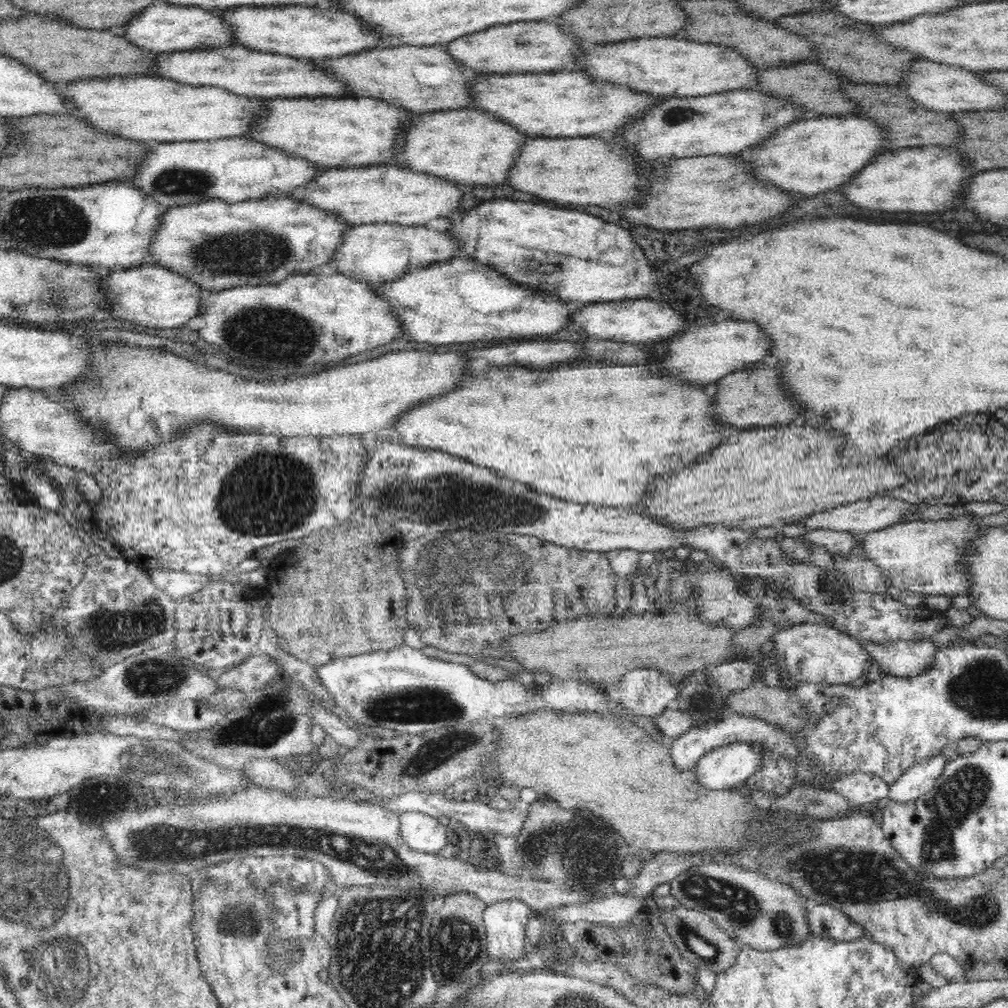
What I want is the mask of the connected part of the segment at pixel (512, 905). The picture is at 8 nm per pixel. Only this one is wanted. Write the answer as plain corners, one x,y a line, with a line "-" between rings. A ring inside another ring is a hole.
504,898
487,905
483,914
484,926
487,928
487,951
489,958
494,961
501,959
518,960
522,958
526,940
526,925
534,910
523,900

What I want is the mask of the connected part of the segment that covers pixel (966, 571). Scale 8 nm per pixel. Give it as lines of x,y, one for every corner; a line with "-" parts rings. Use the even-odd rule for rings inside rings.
974,514
950,518
950,520
938,520
938,522
904,522
878,531
857,533
857,537
863,546
862,556
877,562
889,578
892,586
909,590
918,594
930,594
938,596
962,595
970,596
971,588
975,586
974,568
971,568
971,556
978,555
975,544
982,539
986,532
994,526
980,526

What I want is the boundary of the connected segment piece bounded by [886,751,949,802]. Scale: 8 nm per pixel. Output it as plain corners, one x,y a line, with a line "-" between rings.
942,751
938,755
926,758
904,771
899,780
891,785
886,801
906,802
929,792
949,764
945,753

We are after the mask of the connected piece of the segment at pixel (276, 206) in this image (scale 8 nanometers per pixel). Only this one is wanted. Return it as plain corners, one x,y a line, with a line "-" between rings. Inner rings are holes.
270,196
262,199
225,203
216,199
168,208
163,226
156,236
155,258
152,264
161,265
172,272
192,278
201,288
222,289
240,286
260,286
280,282
288,276
316,273
319,266
331,264
336,252
343,247
352,224
338,212
318,208
292,196

